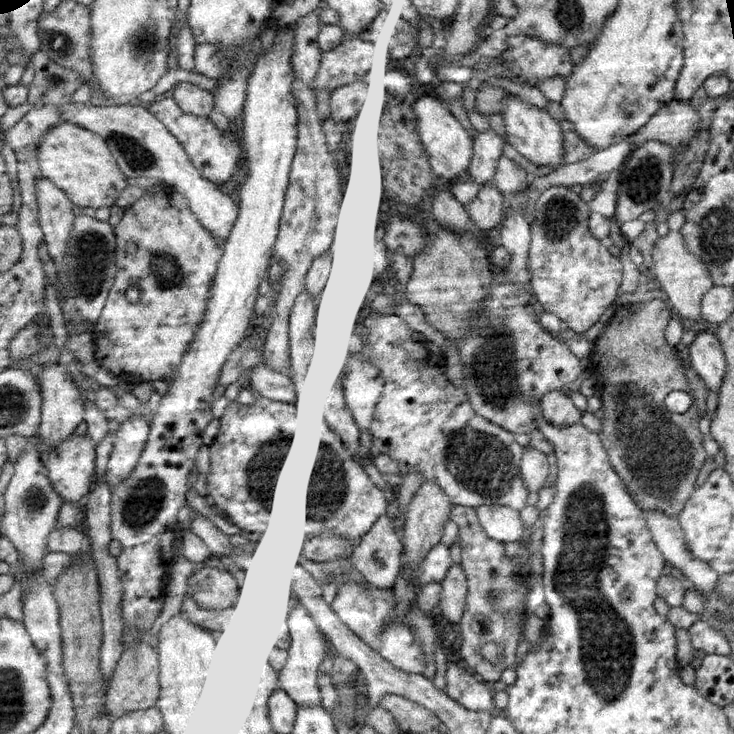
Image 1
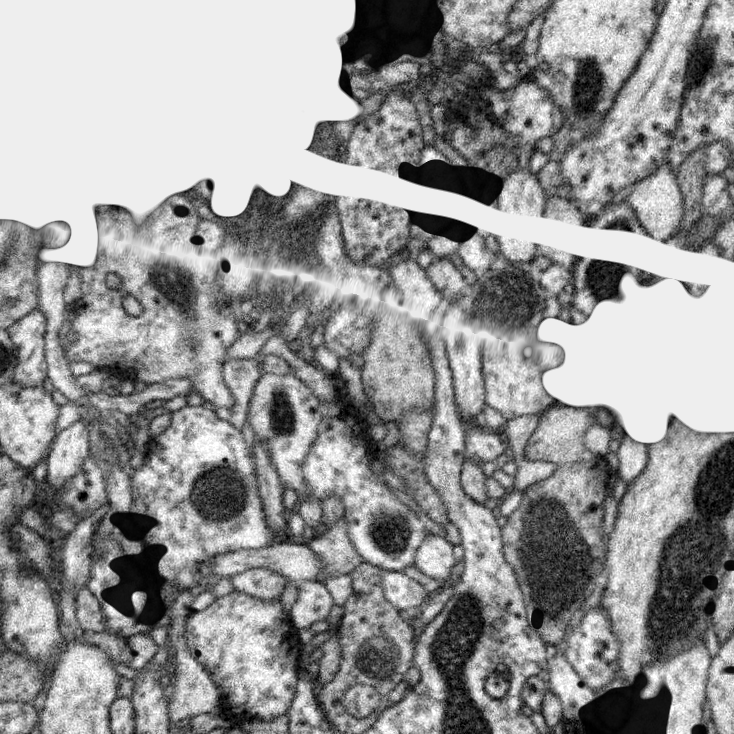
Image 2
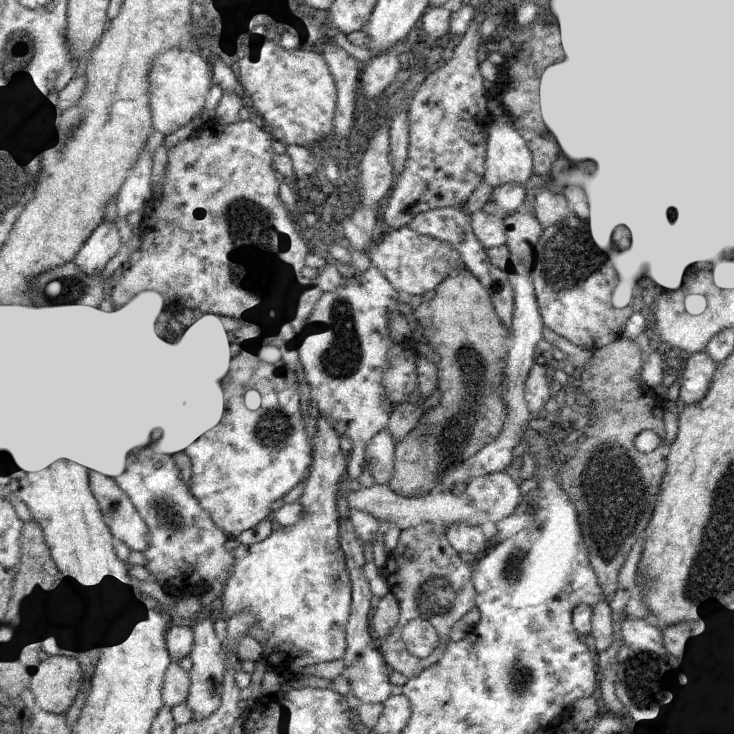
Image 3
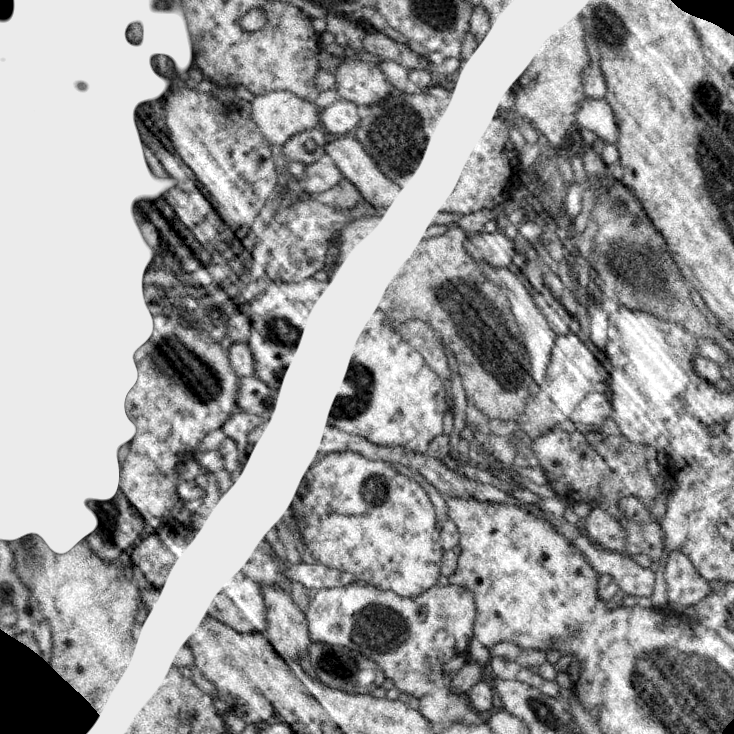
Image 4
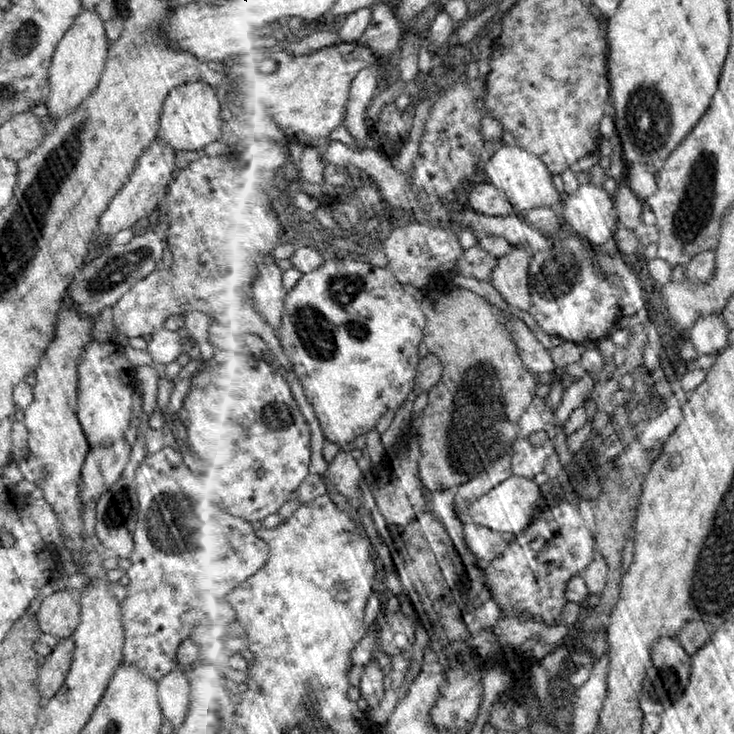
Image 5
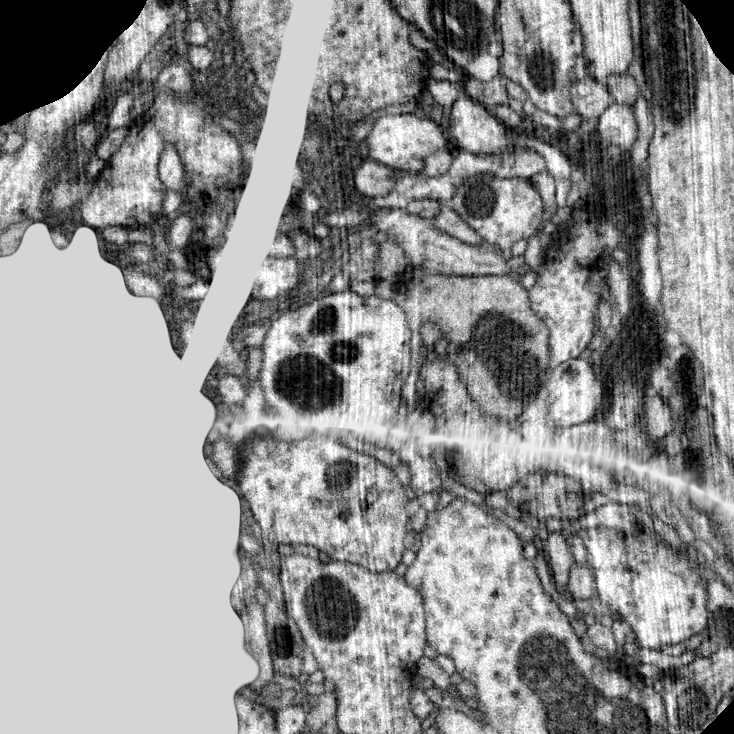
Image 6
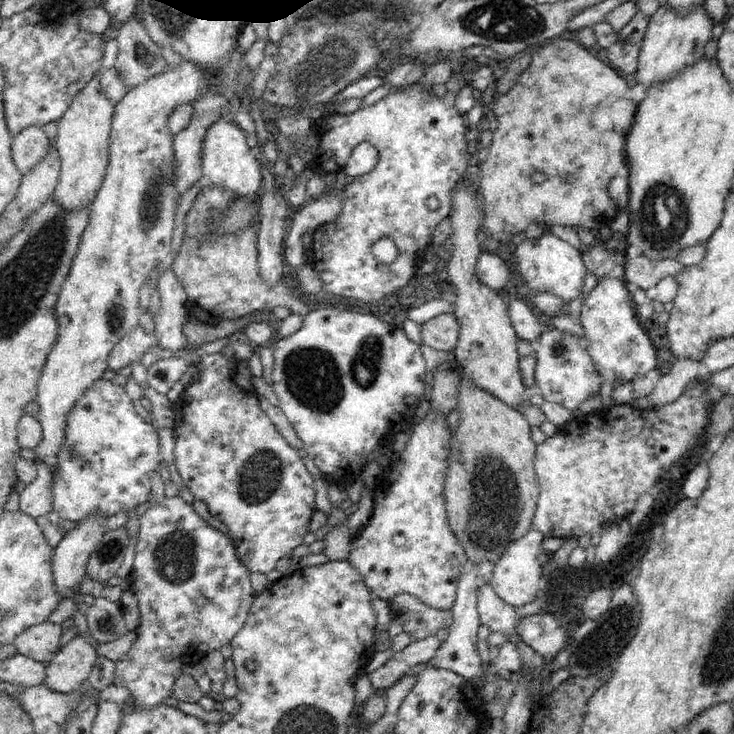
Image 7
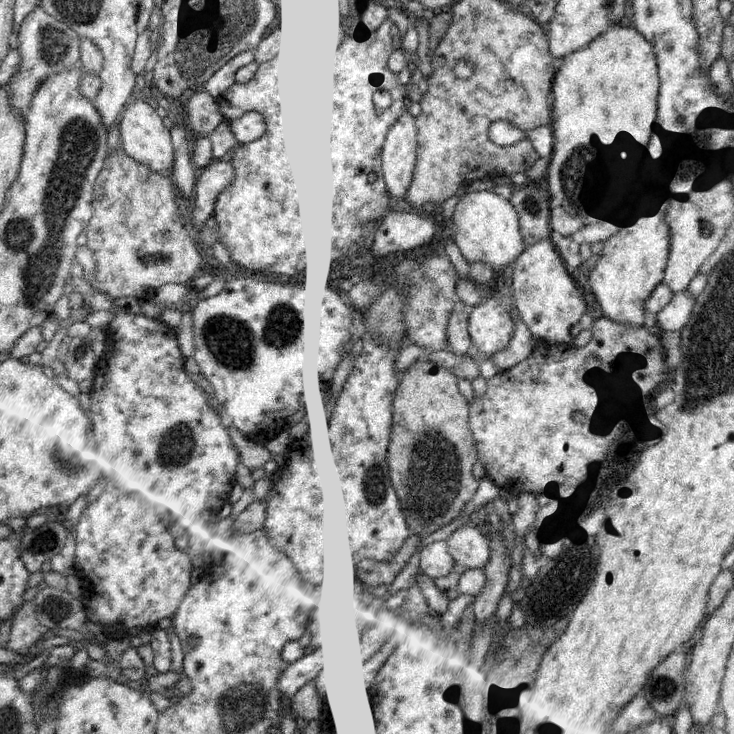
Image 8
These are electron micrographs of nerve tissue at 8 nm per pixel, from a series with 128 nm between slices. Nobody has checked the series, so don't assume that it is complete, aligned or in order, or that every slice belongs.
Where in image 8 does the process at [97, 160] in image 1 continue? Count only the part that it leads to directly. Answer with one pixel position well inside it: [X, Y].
[143, 135]

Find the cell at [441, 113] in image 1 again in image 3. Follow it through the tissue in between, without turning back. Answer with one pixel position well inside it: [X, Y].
[509, 157]

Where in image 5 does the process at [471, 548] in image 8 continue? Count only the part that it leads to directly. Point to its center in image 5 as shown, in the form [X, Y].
[510, 510]

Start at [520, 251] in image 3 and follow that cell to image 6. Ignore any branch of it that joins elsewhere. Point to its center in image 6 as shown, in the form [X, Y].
[449, 221]

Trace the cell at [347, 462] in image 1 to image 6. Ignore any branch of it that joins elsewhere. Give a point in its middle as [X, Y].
[349, 506]

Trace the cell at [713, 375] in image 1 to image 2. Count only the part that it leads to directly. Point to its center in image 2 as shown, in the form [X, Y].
[632, 451]

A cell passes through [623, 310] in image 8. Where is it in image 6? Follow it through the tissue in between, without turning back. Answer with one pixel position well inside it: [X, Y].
[543, 49]

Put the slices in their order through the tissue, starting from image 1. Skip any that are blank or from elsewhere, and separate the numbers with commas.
1, 2, 3, 4, 5, 6, 7, 8

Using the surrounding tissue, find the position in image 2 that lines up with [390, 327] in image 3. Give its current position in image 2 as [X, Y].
[330, 400]

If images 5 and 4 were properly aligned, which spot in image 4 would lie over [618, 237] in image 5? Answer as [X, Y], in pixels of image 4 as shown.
[412, 84]

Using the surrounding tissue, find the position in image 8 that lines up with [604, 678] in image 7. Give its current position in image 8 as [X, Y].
[553, 628]

